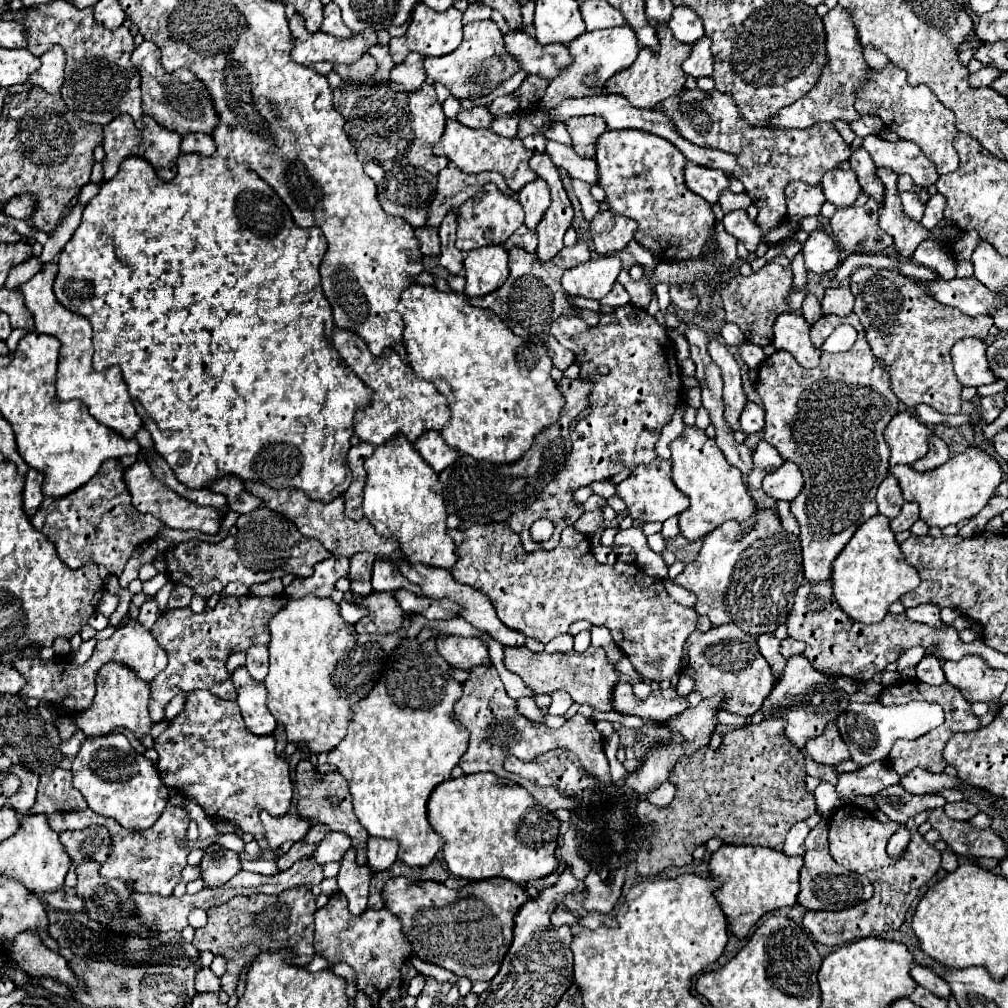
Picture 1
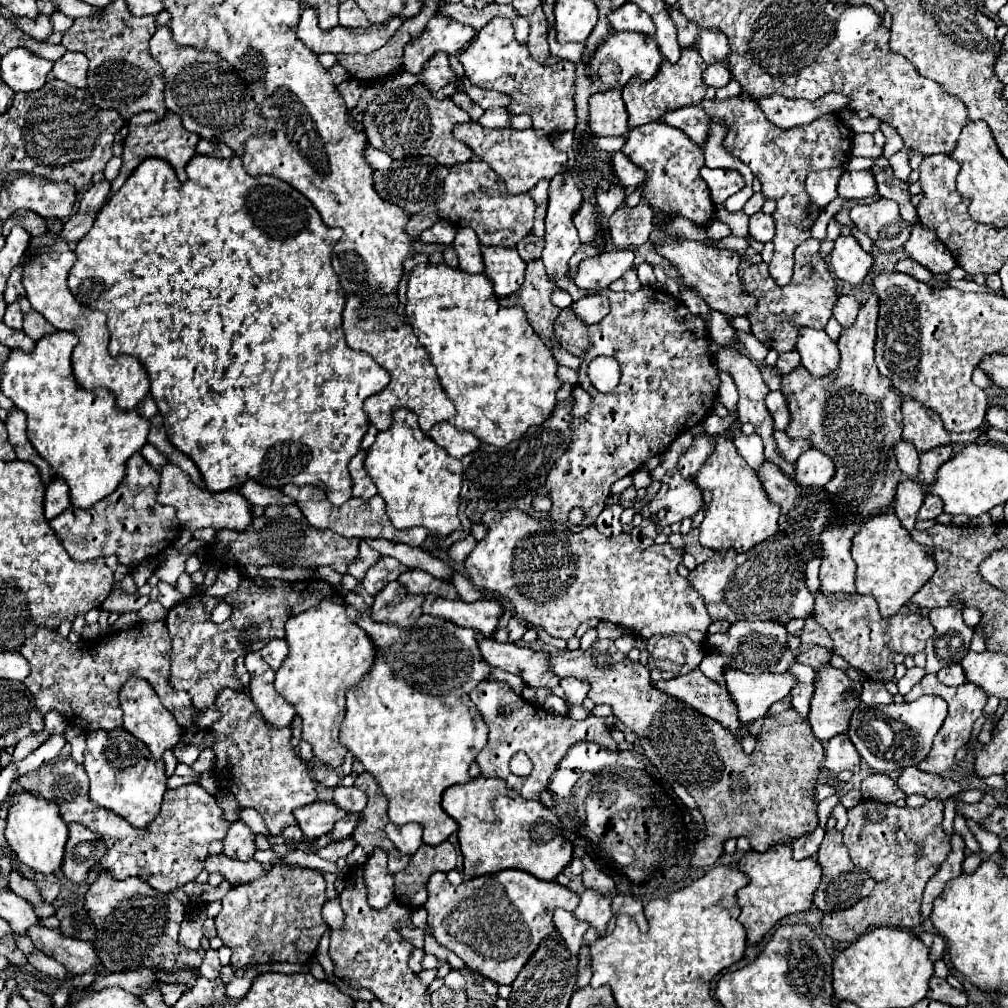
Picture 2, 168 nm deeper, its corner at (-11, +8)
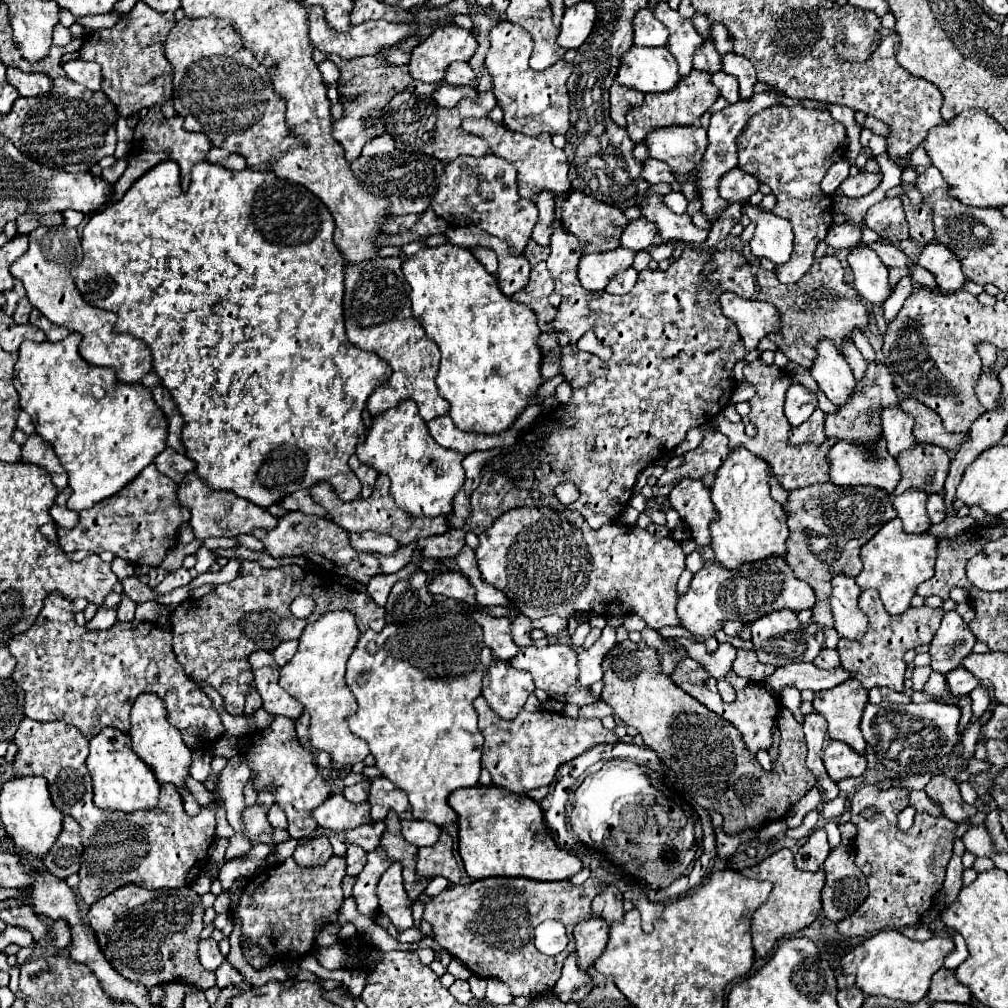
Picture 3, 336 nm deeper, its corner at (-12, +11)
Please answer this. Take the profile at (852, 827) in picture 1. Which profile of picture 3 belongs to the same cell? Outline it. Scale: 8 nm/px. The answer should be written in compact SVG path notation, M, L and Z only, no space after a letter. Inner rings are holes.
M866 785L862 789L856 791L852 803L850 803L850 811L852 811L852 823L856 825L858 833L852 841L854 845L854 863L856 867L866 875L868 881L868 897L866 901L846 919L836 923L836 929L840 935L844 937L864 937L882 929L904 929L904 927L912 927L918 925L922 913L932 905L932 897L934 893L942 887L944 883L944 873L946 873L946 865L952 857L952 845L956 839L956 823L952 823L946 817L934 817L930 813L916 813L914 817L914 825L904 833L898 831L896 827L896 815L909 805L909 799L904 793L904 789L888 789L888 791L880 791L876 785ZM866 807L876 807L878 813L872 819L862 819L858 813Z

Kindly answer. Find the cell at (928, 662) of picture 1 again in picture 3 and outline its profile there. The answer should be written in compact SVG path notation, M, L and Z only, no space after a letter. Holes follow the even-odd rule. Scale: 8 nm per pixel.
M958 667L946 673L946 681L948 681L948 689L952 695L968 695L974 687L978 687L978 679L964 667Z

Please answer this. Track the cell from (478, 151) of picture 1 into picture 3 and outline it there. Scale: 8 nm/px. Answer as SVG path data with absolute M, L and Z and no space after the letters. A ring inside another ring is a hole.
M482 117L482 119L464 119L462 121L462 129L466 133L472 133L472 135L478 135L482 137L488 145L490 145L490 153L492 155L498 155L506 161L510 161L516 171L518 171L518 193L524 197L524 199L530 199L534 201L534 197L548 189L552 193L566 193L570 191L570 181L568 181L568 161L566 161L566 155L562 149L556 149L552 145L552 139L550 135L542 133L538 137L526 137L522 133L516 133L516 131L508 131L506 127L502 125L496 125L490 117Z

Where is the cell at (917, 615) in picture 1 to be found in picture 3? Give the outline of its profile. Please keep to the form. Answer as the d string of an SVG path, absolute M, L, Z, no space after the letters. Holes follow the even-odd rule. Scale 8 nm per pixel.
M946 611L930 643L930 667L940 673L948 673L960 667L962 659L972 653L972 645L976 643L974 633L964 623L964 619L956 611Z

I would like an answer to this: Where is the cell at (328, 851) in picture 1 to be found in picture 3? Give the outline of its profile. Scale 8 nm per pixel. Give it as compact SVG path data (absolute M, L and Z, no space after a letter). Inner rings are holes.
M312 837L310 841L298 845L298 849L294 851L294 859L296 863L310 867L310 865L322 865L326 863L330 857L334 855L332 845L328 841L328 837Z

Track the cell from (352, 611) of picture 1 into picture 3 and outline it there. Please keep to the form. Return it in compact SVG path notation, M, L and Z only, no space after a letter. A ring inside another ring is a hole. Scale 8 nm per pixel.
M456 599L434 603L428 615L414 625L384 625L378 633L366 631L360 635L346 671L346 685L358 701L358 711L348 717L348 727L368 743L382 775L408 795L414 819L430 821L440 829L454 823L458 815L448 805L448 795L454 789L478 783L484 737L476 725L473 701L480 695L486 667L494 661L482 641L480 625Z

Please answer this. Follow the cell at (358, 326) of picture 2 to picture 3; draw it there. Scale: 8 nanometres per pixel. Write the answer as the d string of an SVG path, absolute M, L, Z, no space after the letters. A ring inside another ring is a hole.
M374 257L366 263L352 265L346 269L344 285L344 319L350 343L358 349L378 353L378 357L392 367L388 383L380 385L368 399L370 415L384 413L406 399L416 401L424 421L448 415L450 403L446 403L436 389L440 351L438 345L426 337L422 325L412 319L410 285L402 273L402 261L398 257Z

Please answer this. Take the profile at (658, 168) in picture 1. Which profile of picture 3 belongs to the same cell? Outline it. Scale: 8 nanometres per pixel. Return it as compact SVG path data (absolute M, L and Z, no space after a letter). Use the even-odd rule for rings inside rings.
M674 125L674 127L658 127L658 129L650 131L650 135L646 135L644 143L648 147L650 157L664 161L674 171L676 181L682 185L684 197L688 201L698 199L700 197L700 191L698 191L698 185L692 181L692 173L694 173L694 167L698 167L698 163L702 161L702 155L706 151L706 143L708 143L706 129L704 127L696 127L696 125L688 125L688 127L680 127L680 125Z

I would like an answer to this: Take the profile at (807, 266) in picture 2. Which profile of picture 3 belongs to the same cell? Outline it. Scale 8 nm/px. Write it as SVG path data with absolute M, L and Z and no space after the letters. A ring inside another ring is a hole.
M824 255L820 261L814 261L810 271L794 285L782 285L772 271L764 271L758 267L756 271L756 299L768 301L778 309L780 331L774 335L766 335L778 349L794 363L802 367L810 367L814 359L814 345L818 339L828 337L840 347L840 341L850 335L854 327L864 329L868 325L868 309L858 299L858 293L844 283L844 267L834 255ZM794 297L794 299L792 299Z

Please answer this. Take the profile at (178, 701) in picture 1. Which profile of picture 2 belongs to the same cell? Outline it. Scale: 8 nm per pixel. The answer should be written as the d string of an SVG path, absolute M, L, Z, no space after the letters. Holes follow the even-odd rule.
M165 622L135 624L129 630L111 632L99 640L91 640L89 644L87 640L71 644L57 630L39 626L37 632L21 646L21 654L31 666L31 672L23 684L35 696L35 706L41 716L57 710L67 718L67 722L83 728L85 732L95 732L123 726L119 690L125 686L127 678L141 678L155 688L159 698L163 698L163 706L175 716L177 724L183 730L189 730L199 710L193 708L189 694L173 690L169 684L169 674L159 674L159 666L169 666L169 652L171 638Z

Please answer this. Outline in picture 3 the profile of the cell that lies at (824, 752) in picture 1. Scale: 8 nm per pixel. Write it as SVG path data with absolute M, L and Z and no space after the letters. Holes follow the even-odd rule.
M838 741L828 743L822 761L832 781L846 777L860 777L866 771L866 755L858 755L852 747L846 747L844 743Z

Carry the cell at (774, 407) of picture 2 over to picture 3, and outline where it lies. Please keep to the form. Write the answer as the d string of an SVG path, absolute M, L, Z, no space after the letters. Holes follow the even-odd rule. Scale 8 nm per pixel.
M798 383L790 385L790 389L786 391L784 415L792 427L798 427L800 423L804 423L814 413L816 407L818 407L816 397L806 387Z

